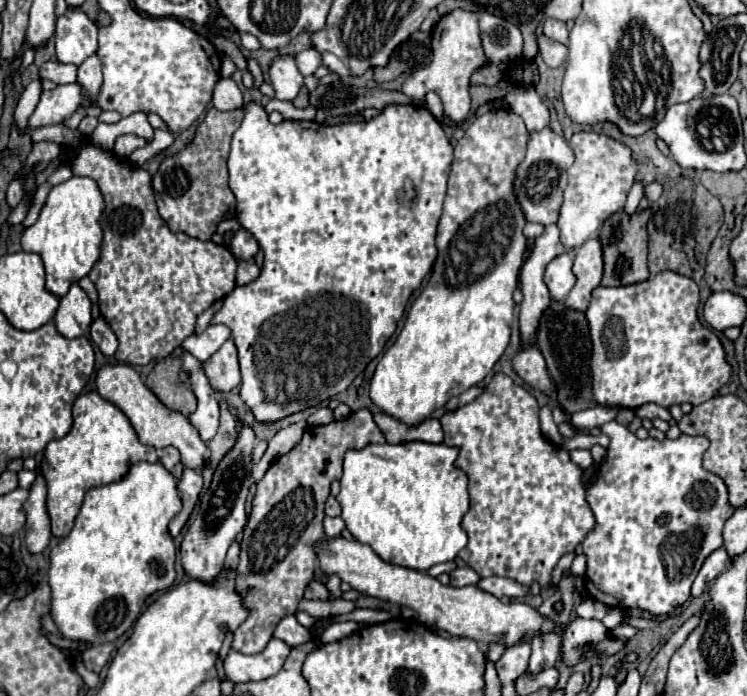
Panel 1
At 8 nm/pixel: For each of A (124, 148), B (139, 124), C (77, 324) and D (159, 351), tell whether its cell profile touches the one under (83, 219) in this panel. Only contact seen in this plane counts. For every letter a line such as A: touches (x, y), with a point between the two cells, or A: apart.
A: apart
B: apart
C: touches (68, 290)
D: touches (99, 217)

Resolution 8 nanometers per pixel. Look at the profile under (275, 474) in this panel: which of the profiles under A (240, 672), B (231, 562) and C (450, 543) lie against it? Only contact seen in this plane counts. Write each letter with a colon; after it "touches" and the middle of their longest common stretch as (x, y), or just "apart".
A: touches (252, 654)
B: touches (239, 553)
C: touches (356, 448)

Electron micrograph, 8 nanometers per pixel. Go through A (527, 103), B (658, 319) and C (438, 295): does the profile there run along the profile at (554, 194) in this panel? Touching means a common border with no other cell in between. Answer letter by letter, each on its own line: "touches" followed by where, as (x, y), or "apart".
A: touches (539, 130)
B: apart
C: touches (515, 179)

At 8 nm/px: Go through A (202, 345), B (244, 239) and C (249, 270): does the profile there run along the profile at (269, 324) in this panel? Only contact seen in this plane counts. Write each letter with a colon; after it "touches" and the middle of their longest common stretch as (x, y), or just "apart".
A: touches (224, 324)
B: touches (253, 236)
C: touches (252, 280)

